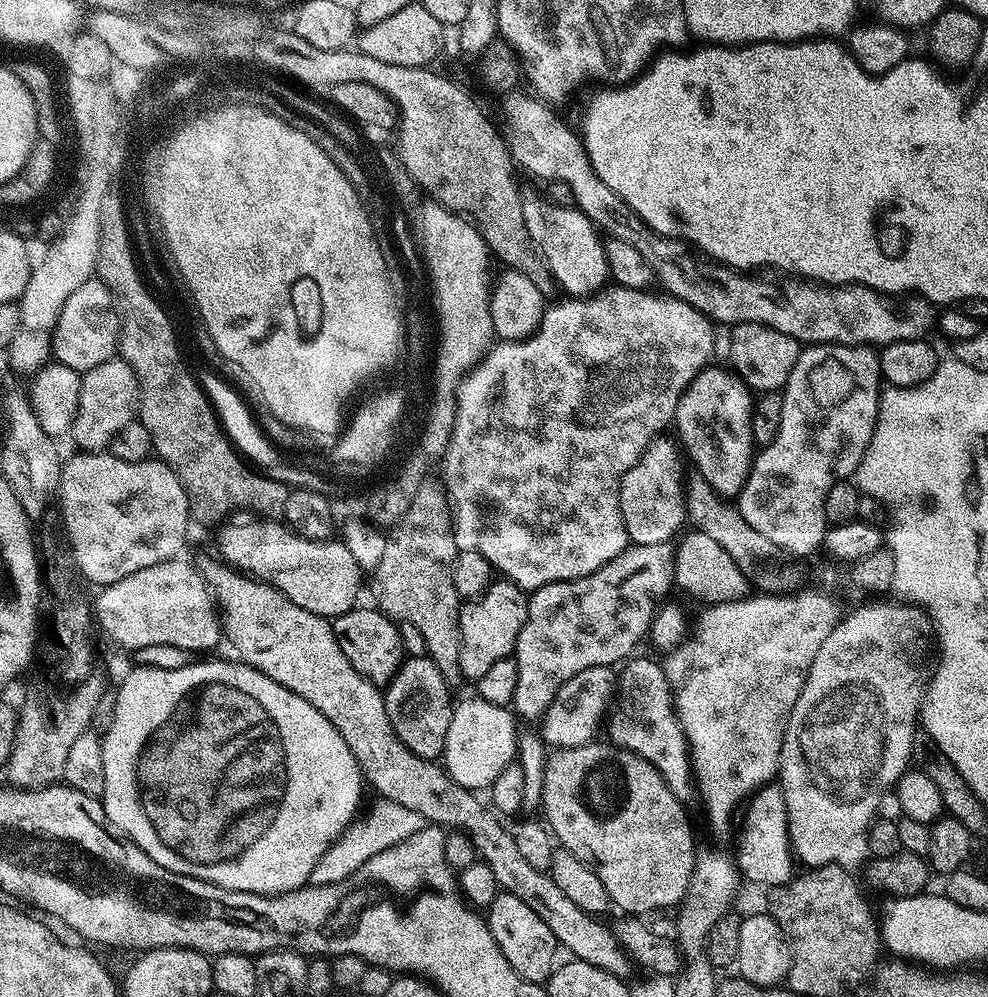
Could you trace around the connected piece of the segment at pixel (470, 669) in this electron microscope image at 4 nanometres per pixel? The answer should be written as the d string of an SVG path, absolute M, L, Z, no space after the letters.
M507 578L497 579L484 595L467 601L460 610L460 675L475 682L490 671L494 662L509 659L515 653L518 634L526 622L529 593Z

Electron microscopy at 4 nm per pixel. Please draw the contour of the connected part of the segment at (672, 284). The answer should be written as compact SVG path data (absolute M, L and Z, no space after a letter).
M513 90L503 97L504 105L501 106L500 112L504 115L504 124L502 123L503 131L506 133L506 143L509 152L512 153L512 159L517 165L520 164L529 172L532 176L537 176L540 180L548 180L547 182L559 182L561 184L566 184L570 186L570 190L574 190L574 198L576 199L576 207L580 209L581 212L585 212L588 217L591 218L593 224L596 225L597 229L601 233L613 236L616 240L621 240L628 248L633 248L635 255L641 260L645 260L650 266L653 277L658 281L660 280L659 287L663 289L665 293L669 296L676 296L682 302L686 302L690 306L694 306L703 316L707 316L709 320L715 322L720 326L731 326L734 324L745 324L746 322L758 322L762 326L770 326L774 330L782 330L782 334L790 334L790 338L799 340L801 345L807 346L810 344L830 344L833 346L839 346L842 344L866 344L869 346L883 346L885 344L893 344L894 342L902 342L903 340L923 340L929 334L928 331L931 328L935 329L938 324L938 312L937 309L932 305L925 296L918 296L915 294L882 294L878 290L874 290L870 286L865 284L821 284L819 282L813 282L807 278L784 278L788 280L767 280L764 276L756 276L760 274L749 274L744 270L737 270L735 268L730 268L726 264L719 262L713 262L708 258L701 258L685 241L675 237L675 236L663 236L658 234L649 228L648 224L636 211L632 209L627 202L621 198L618 194L614 194L614 190L610 190L610 186L606 186L606 182L602 182L602 178L598 178L598 174L594 169L592 169L592 163L588 157L588 150L584 147L583 139L579 135L576 136L571 132L570 129L564 125L564 120L560 116L556 116L557 109L555 107L549 106L545 101L537 98L535 95L529 94L527 91L520 92L521 90Z

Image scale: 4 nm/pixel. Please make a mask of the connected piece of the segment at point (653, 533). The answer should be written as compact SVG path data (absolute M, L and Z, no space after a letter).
M661 434L656 437L655 440L652 440L646 446L646 450L642 454L642 458L638 458L638 462L634 462L634 466L630 466L630 470L626 470L626 474L620 480L620 505L622 506L622 518L624 519L624 525L626 526L626 530L628 531L628 538L631 543L634 544L666 544L669 543L673 538L672 535L675 534L676 531L679 530L680 527L685 527L686 519L685 519L685 500L684 500L684 487L686 483L685 475L680 470L680 456L682 460L682 452L679 447L675 443L671 444L670 441L667 440L667 435Z

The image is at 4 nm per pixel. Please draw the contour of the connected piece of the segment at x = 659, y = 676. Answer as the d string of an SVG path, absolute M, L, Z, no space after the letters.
M639 656L629 659L619 669L614 707L606 720L607 739L621 748L627 748L629 752L638 754L643 760L650 761L668 783L668 789L680 794L683 793L683 788L690 784L688 743L672 707L672 692L663 667Z

